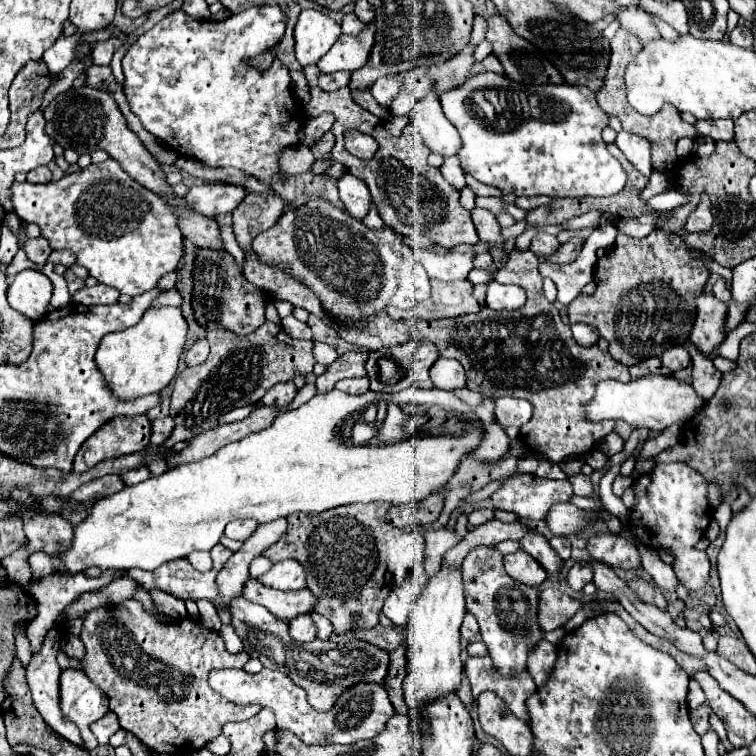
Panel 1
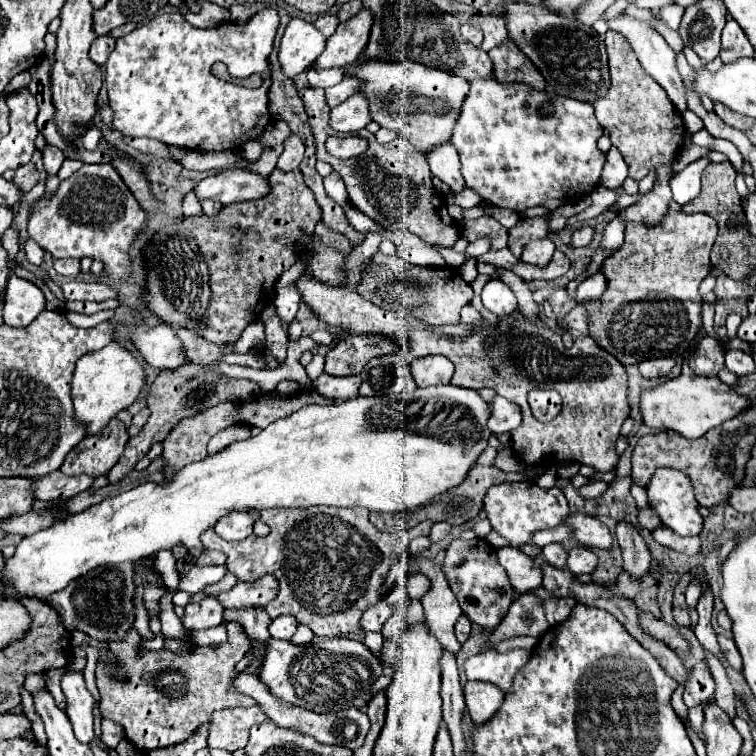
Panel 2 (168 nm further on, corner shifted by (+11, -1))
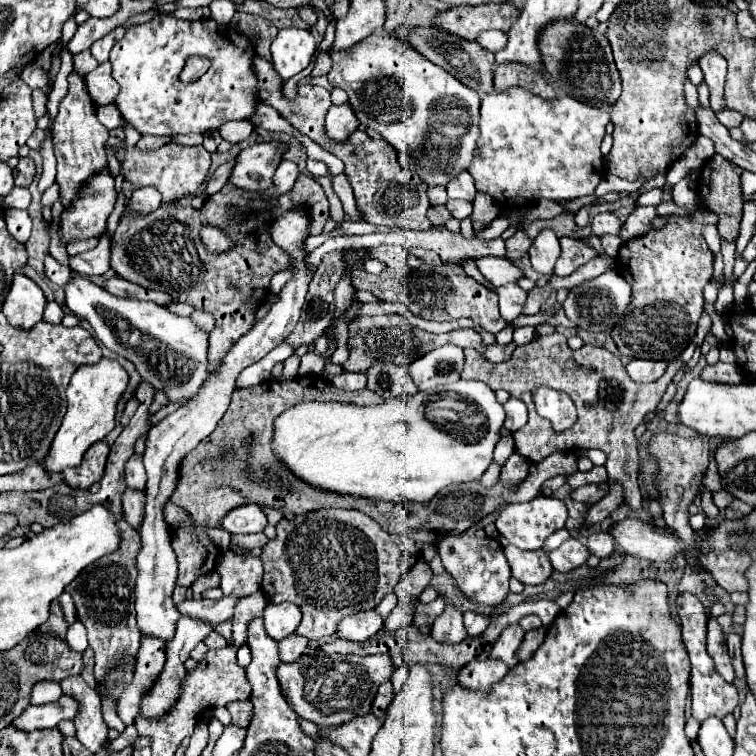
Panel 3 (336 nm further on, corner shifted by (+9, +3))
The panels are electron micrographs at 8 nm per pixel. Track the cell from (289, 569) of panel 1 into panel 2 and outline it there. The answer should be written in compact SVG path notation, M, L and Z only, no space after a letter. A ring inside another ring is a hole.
M261 576L257 582L237 582L237 586L229 592L217 596L223 608L263 608L277 596L277 578Z

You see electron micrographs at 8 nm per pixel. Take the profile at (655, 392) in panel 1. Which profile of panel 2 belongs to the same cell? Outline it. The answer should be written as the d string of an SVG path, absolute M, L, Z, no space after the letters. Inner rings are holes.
M689 366L683 368L679 378L667 380L665 384L643 392L641 396L641 414L643 422L655 430L673 430L685 438L701 438L711 428L721 426L725 420L741 414L751 406L747 396L741 396L719 378L695 376Z

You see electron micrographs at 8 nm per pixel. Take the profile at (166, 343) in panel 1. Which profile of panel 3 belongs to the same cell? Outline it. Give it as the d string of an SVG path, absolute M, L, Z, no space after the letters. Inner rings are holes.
M101 358L97 364L85 364L77 368L67 388L69 410L51 444L51 456L47 456L47 460L43 462L43 466L49 472L63 472L63 468L67 466L79 466L89 446L103 440L115 428L117 404L123 398L127 386L129 386L129 374L117 360Z

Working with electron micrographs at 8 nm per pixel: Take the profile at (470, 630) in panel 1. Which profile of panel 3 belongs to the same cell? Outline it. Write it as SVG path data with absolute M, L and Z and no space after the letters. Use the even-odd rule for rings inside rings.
M465 612L463 614L463 624L465 624L465 630L469 636L479 636L481 632L485 632L487 624L489 624L489 618L481 616L481 614L475 614L475 612Z

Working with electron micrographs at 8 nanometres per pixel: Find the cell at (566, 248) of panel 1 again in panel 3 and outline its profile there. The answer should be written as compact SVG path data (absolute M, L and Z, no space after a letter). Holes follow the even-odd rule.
M605 212L605 214L597 214L591 224L591 234L593 236L605 236L605 234L617 234L619 228L621 228L621 222L611 214L611 212Z

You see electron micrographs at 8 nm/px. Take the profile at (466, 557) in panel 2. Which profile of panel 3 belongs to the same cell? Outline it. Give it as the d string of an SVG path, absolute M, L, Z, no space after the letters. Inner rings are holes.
M469 534L447 536L437 544L437 548L445 570L457 582L459 590L469 602L483 608L495 608L507 598L511 568L503 556L501 544L495 538L477 538Z

